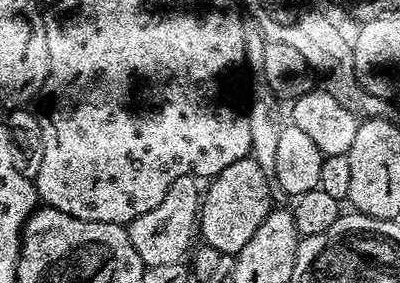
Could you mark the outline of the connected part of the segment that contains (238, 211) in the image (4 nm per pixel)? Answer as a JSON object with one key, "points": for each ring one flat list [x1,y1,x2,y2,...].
{"points":[[252,158,233,162,233,166,225,166,221,174,217,174,206,185,201,196,201,211,197,225,198,235,208,245,208,249,220,254,234,254,253,238,253,230,261,226,268,212,273,207,271,201,272,185,262,174,257,162]]}

